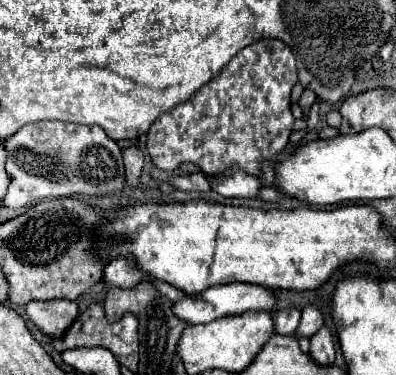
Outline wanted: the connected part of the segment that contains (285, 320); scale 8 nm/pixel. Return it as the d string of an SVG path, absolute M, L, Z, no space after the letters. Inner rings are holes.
M294 307L278 309L274 315L274 329L278 335L294 335L298 323L300 323L300 311Z

